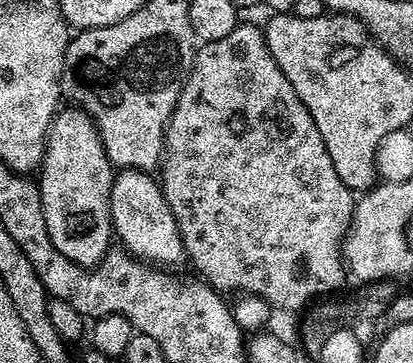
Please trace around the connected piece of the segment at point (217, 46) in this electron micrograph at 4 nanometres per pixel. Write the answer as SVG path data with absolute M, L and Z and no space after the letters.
M240 24L232 28L232 32L224 36L224 40L207 42L197 47L194 67L186 75L186 83L182 86L176 108L166 125L166 145L160 163L160 185L162 194L168 202L168 208L172 210L172 216L178 225L188 262L203 274L199 275L215 290L219 292L242 290L238 292L243 295L260 296L269 302L271 307L298 312L319 296L330 296L341 291L342 281L347 281L348 271L340 255L346 232L350 228L350 221L354 218L355 195L346 187L344 180L336 176L336 168L332 168L332 160L328 156L328 148L324 148L324 140L316 128L316 120L312 120L308 108L302 103L300 96L296 96L292 84L288 84L288 76L280 72L268 48L261 25Z

